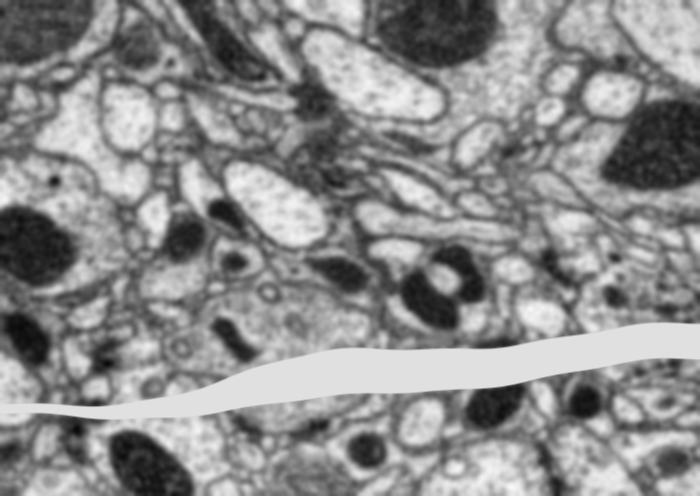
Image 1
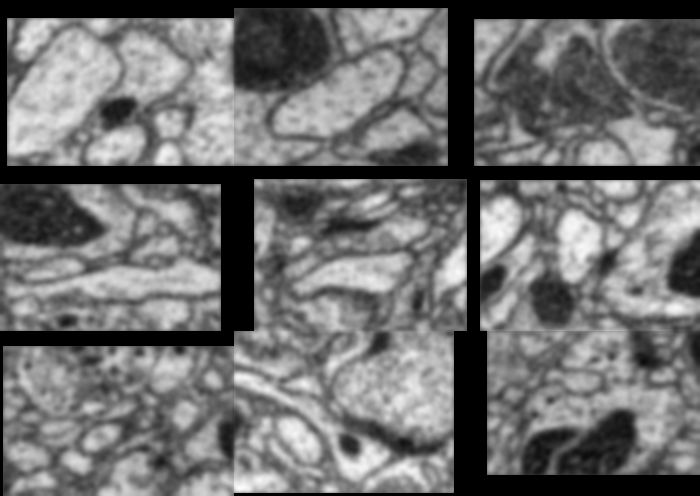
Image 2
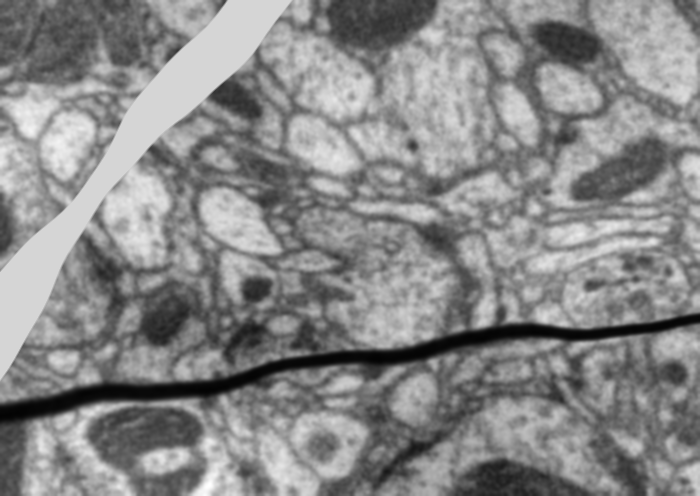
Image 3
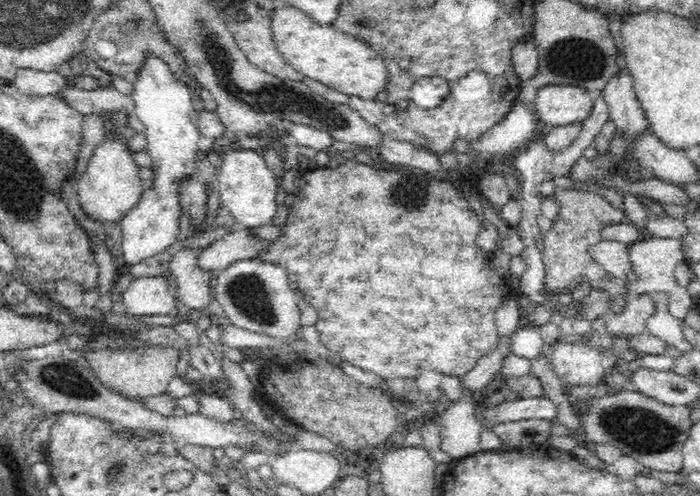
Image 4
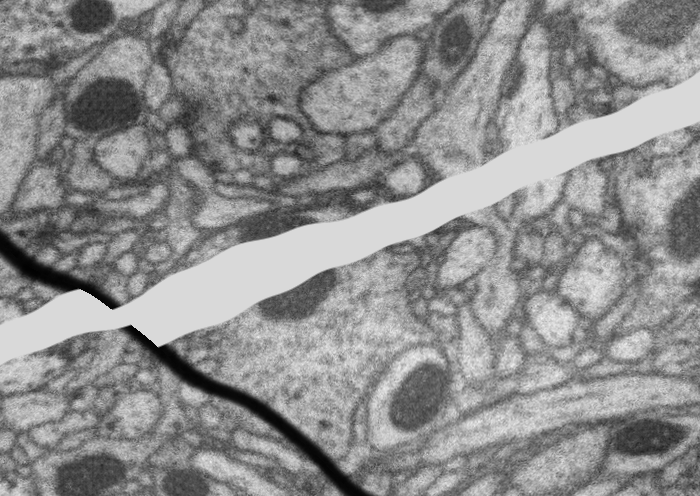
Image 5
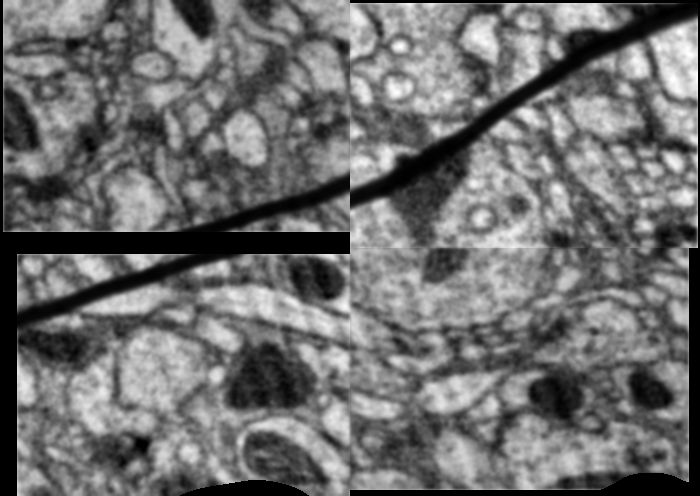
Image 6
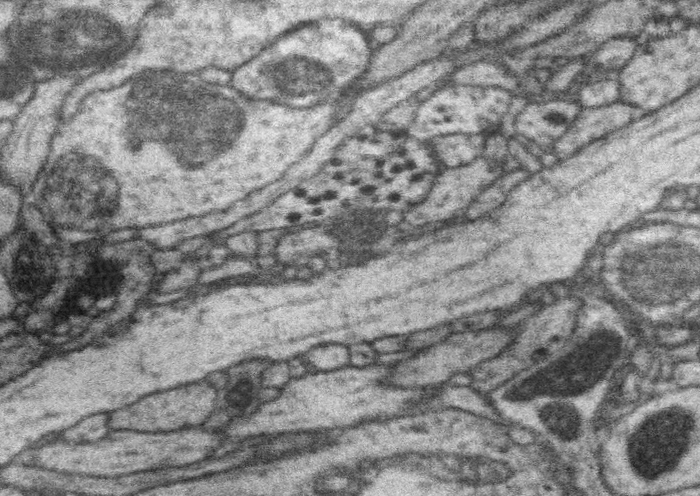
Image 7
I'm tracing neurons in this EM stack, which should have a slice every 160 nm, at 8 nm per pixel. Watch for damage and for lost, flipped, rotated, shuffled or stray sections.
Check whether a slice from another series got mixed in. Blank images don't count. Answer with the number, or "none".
7

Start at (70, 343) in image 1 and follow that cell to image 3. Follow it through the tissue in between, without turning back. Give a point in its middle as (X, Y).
(65, 361)

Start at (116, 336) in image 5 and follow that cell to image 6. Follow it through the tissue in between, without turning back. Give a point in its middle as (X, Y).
(680, 286)

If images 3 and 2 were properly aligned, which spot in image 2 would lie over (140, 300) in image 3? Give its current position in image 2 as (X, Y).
(579, 300)

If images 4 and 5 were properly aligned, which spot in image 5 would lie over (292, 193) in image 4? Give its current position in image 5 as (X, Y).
(415, 271)

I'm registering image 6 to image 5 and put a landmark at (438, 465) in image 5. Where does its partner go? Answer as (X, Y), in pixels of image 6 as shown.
(288, 324)

